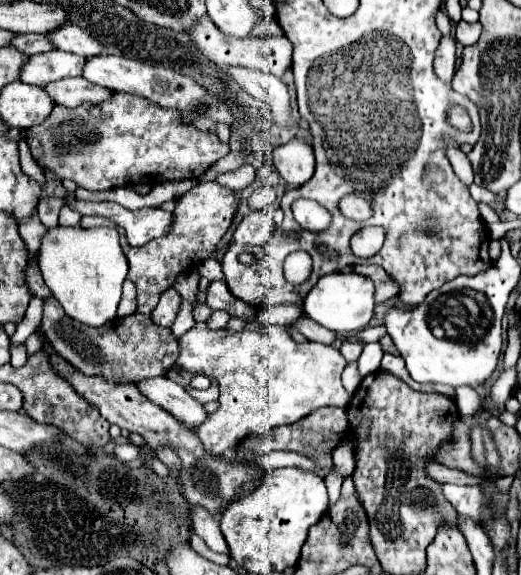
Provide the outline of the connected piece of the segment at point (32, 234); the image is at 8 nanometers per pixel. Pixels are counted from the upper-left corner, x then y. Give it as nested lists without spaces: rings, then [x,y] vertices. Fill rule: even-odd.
[[[33,214],[31,218],[27,218],[27,220],[23,220],[23,222],[19,224],[19,232],[21,232],[21,238],[25,240],[25,244],[29,246],[29,260],[31,260],[33,254],[39,250],[41,238],[45,236],[47,228],[39,222],[37,214]]]

